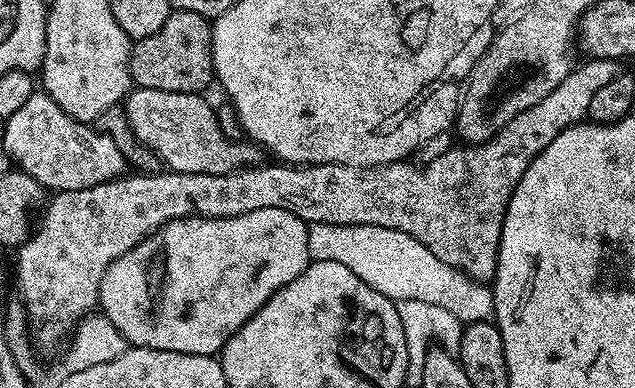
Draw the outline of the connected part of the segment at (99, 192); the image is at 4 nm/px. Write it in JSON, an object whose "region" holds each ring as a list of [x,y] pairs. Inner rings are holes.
{"region":[[[588,59],[586,61],[585,65],[577,64],[575,68],[573,68],[572,73],[566,75],[566,79],[562,79],[562,81],[558,83],[558,87],[554,87],[544,99],[538,103],[534,103],[526,111],[519,113],[514,119],[510,119],[510,123],[506,123],[506,127],[499,129],[499,131],[488,141],[484,142],[484,144],[470,145],[467,143],[460,143],[457,144],[457,149],[452,149],[452,147],[445,148],[444,152],[435,154],[435,156],[429,160],[432,162],[430,162],[424,170],[420,170],[416,165],[408,165],[412,163],[409,163],[407,160],[395,161],[389,165],[375,165],[369,169],[359,169],[358,167],[350,167],[349,165],[301,165],[297,167],[287,163],[271,163],[272,165],[260,163],[255,167],[235,169],[233,173],[223,173],[222,175],[174,173],[171,171],[145,173],[143,175],[125,175],[123,177],[116,177],[112,181],[107,181],[106,183],[98,183],[89,189],[75,189],[69,193],[57,192],[55,196],[53,196],[56,198],[54,198],[52,202],[49,200],[47,204],[43,206],[34,232],[23,245],[19,246],[17,253],[20,254],[16,257],[16,287],[20,291],[18,297],[27,313],[30,333],[34,338],[35,344],[39,346],[39,348],[41,345],[44,349],[52,349],[64,336],[67,335],[68,337],[69,334],[73,332],[77,322],[88,317],[89,314],[99,306],[100,284],[104,278],[104,272],[106,272],[106,270],[108,270],[122,255],[126,255],[126,251],[130,251],[135,245],[140,244],[144,238],[155,233],[156,230],[163,227],[163,225],[168,224],[170,221],[177,221],[180,217],[233,217],[234,215],[246,215],[250,211],[262,211],[262,207],[278,207],[279,209],[285,209],[294,215],[298,215],[304,222],[313,225],[317,225],[318,223],[330,223],[331,225],[373,225],[374,227],[390,227],[391,229],[402,231],[414,239],[418,239],[431,253],[438,255],[438,259],[442,259],[442,263],[446,263],[450,267],[462,271],[466,276],[471,277],[472,280],[481,283],[491,282],[496,275],[496,256],[500,250],[500,236],[502,235],[502,223],[504,222],[504,216],[506,215],[506,207],[510,203],[514,187],[518,187],[518,183],[522,179],[526,167],[530,167],[530,163],[536,156],[540,154],[540,152],[542,152],[562,130],[568,129],[571,125],[581,124],[581,122],[587,118],[590,99],[594,99],[594,94],[598,92],[605,83],[610,83],[610,79],[614,79],[617,75],[618,65],[615,60]]]}

